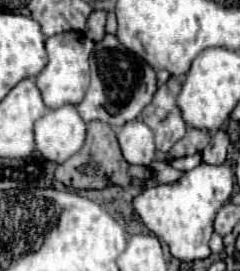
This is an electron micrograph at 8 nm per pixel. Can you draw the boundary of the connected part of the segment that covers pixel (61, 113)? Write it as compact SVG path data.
M75 105L51 109L35 123L37 149L53 163L65 163L75 155L83 147L85 135L87 123L79 117Z

